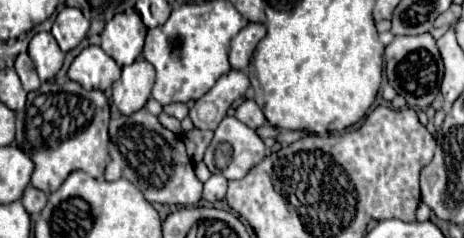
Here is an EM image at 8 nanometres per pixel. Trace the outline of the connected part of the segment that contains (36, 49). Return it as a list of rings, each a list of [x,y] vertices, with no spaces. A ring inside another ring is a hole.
[[[38,32],[28,46],[28,54],[36,66],[36,72],[42,82],[52,80],[56,72],[62,68],[64,52],[50,32]]]

